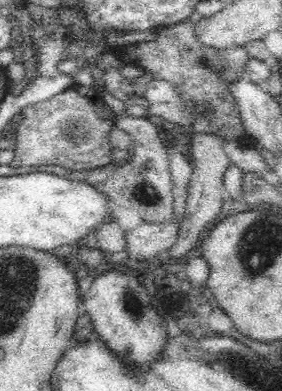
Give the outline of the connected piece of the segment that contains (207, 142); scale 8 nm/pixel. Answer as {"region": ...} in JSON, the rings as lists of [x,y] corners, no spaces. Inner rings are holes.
{"region":[[[185,130],[185,139],[191,138],[192,165],[194,168],[188,182],[188,196],[185,215],[181,221],[177,241],[171,248],[168,248],[167,255],[171,260],[184,259],[189,250],[195,248],[199,238],[213,226],[217,216],[223,207],[225,201],[223,194],[223,176],[225,170],[232,164],[229,156],[223,152],[223,144],[227,141],[225,138],[211,133],[193,133]]]}

